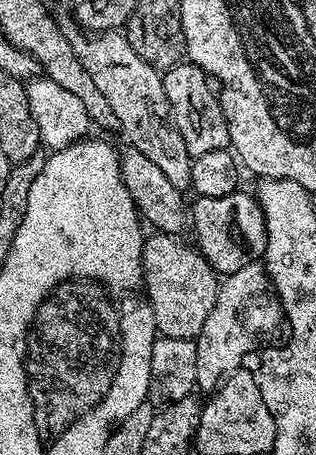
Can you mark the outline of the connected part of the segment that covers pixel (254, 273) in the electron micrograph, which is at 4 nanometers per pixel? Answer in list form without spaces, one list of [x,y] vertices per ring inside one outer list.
[[[260,262],[246,264],[246,268],[240,268],[238,272],[227,275],[218,285],[215,294],[215,302],[207,316],[202,328],[194,339],[197,355],[197,373],[195,376],[196,387],[202,393],[211,393],[233,371],[240,368],[244,354],[251,351],[246,342],[249,336],[245,335],[238,322],[238,312],[244,302],[252,300],[252,294],[256,294],[262,286],[262,279],[267,274]]]

